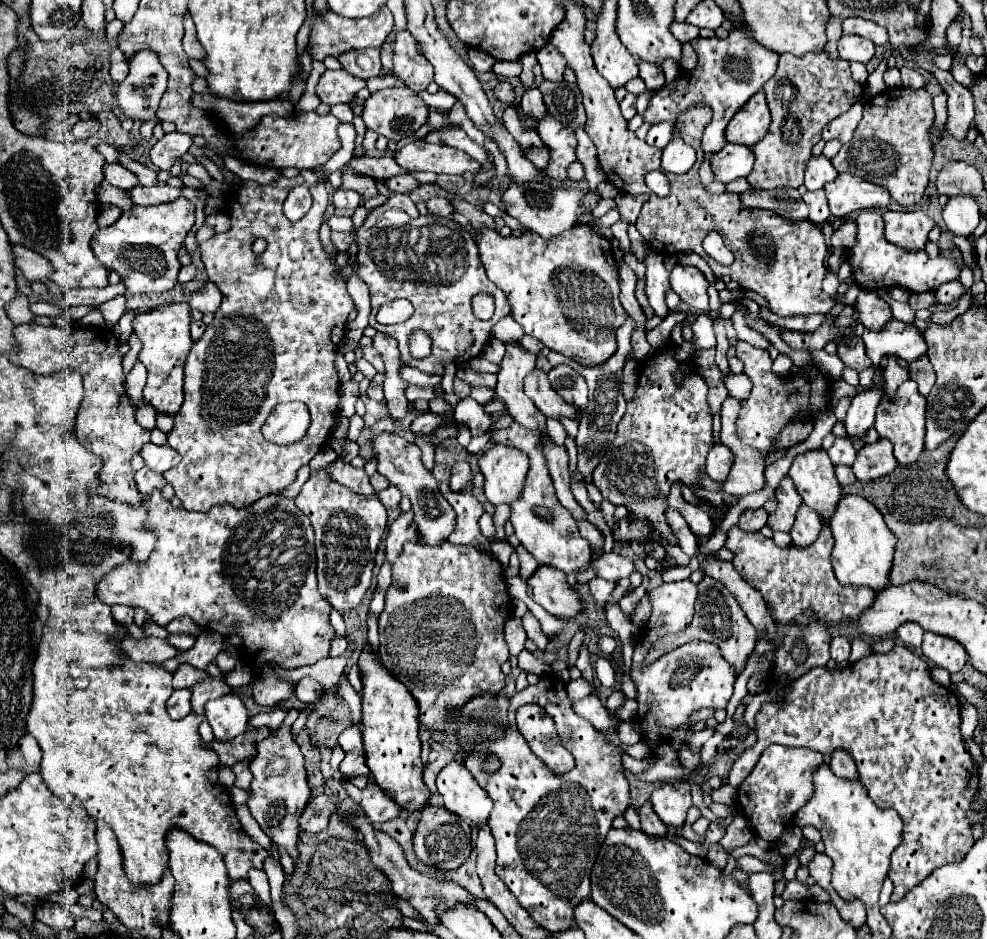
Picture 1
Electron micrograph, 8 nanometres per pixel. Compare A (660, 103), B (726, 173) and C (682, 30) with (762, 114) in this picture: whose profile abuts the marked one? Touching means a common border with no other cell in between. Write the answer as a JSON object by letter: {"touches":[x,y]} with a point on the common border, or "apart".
{"A":{"touches":[736,113]},"B":{"touches":[740,144]},"C":"apart"}

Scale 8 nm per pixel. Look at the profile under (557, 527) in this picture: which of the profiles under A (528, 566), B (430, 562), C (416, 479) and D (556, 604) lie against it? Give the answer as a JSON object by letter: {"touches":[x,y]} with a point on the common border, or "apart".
{"A":{"touches":[531,553]},"B":"apart","C":"apart","D":{"touches":[554,567]}}

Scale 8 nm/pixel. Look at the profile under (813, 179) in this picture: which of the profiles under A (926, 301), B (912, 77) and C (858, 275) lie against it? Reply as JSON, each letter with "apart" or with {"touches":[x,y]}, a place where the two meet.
{"A":"apart","B":"apart","C":"apart"}

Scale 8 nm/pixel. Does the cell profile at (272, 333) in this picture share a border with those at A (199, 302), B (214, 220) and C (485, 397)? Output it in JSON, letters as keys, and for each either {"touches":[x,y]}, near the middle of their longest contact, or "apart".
{"A":{"touches":[220,293]},"B":{"touches":[230,223]},"C":"apart"}

